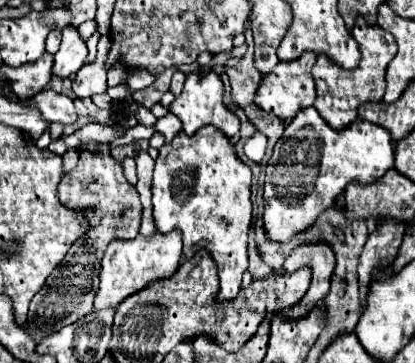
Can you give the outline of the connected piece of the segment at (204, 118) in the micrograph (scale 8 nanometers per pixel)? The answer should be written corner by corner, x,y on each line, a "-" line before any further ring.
211,69
207,73
189,73
185,79
185,87
179,97
171,104
169,111
181,119
182,130
187,135
193,135
203,125
215,125
221,129
229,139
237,139
239,135
239,117
223,103
223,81
221,77

